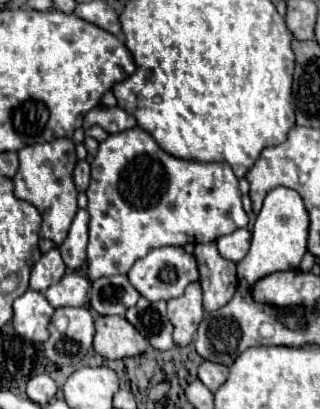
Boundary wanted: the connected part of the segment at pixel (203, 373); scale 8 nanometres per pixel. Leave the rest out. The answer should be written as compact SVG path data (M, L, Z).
M202 361L202 365L198 367L198 379L214 393L228 377L228 367L220 365L220 363L208 363Z

